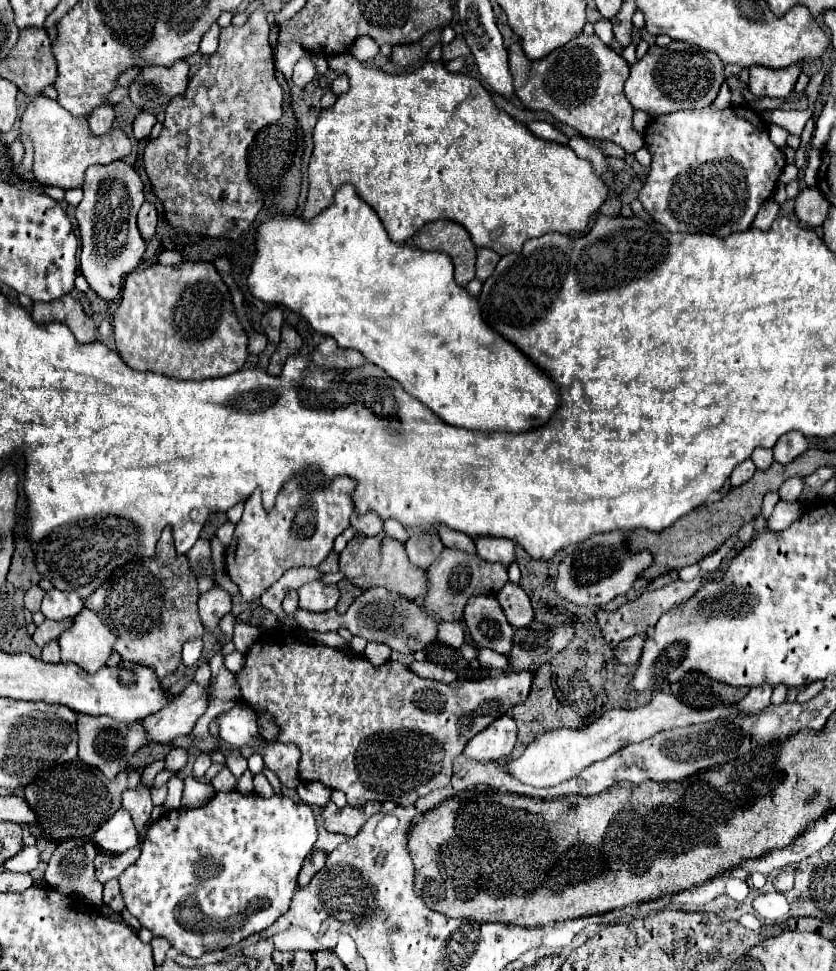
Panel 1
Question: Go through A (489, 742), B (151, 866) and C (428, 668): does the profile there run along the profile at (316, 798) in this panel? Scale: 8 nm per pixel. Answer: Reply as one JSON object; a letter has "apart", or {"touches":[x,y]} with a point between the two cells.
{"A":"apart","B":{"touches":[308,804]},"C":"apart"}

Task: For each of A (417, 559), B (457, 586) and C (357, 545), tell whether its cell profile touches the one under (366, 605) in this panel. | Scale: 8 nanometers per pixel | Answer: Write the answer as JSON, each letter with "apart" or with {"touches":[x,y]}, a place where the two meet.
{"A":"apart","B":{"touches":[426,613]},"C":{"touches":[392,591]}}

